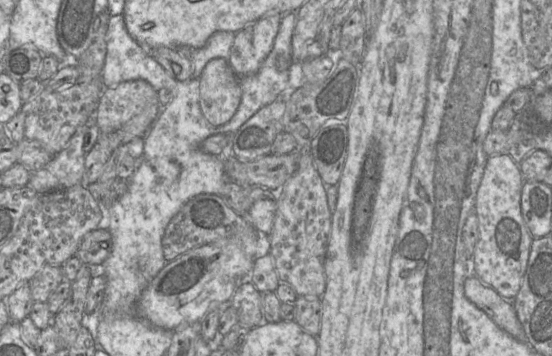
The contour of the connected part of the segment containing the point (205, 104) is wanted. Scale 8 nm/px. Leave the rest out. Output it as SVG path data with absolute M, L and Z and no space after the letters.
M211 59L199 78L199 105L212 126L227 123L241 101L239 78L226 59Z

